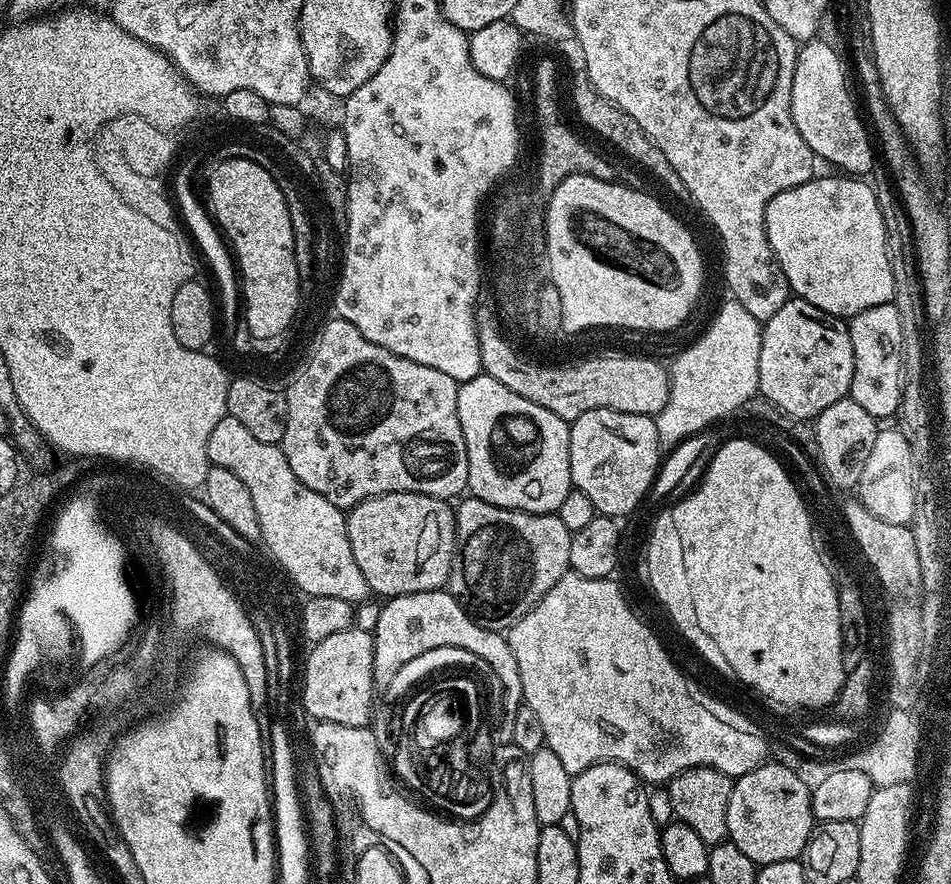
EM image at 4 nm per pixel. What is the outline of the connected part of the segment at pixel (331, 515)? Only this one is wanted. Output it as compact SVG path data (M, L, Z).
M226 414L210 434L208 462L242 478L254 502L262 544L284 567L283 575L292 579L305 597L342 598L354 606L369 599L368 583L358 570L358 562L354 562L354 550L350 550L345 509L326 502L310 486L302 486L279 444L258 442L238 418Z

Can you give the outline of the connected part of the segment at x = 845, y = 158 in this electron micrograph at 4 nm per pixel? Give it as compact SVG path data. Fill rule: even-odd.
M819 38L807 41L797 51L790 94L792 117L794 126L798 126L798 134L806 138L806 146L810 146L812 153L823 163L825 160L841 173L864 178L869 175L874 165L874 144L862 119L861 109L859 112L852 101L852 92L848 89L848 76L844 73L842 61L842 56L833 52L830 46L826 46L826 42Z

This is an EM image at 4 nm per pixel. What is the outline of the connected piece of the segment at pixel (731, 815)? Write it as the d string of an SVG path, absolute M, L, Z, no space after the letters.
M765 762L754 770L735 777L730 790L730 802L726 806L726 826L728 827L727 839L750 862L758 866L770 862L786 862L787 860L800 860L804 855L804 847L814 831L814 817L812 814L812 794L809 781L804 781L792 768L784 764L772 764Z

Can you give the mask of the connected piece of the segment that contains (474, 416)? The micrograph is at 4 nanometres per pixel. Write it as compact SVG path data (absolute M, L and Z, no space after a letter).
M481 374L458 387L458 422L462 422L462 438L466 442L467 491L475 499L519 512L559 513L566 494L573 491L569 421L558 418L558 414L546 410L546 406L538 406L538 402L530 402L530 398L522 398L522 394L514 394L514 390L502 386L498 378Z

